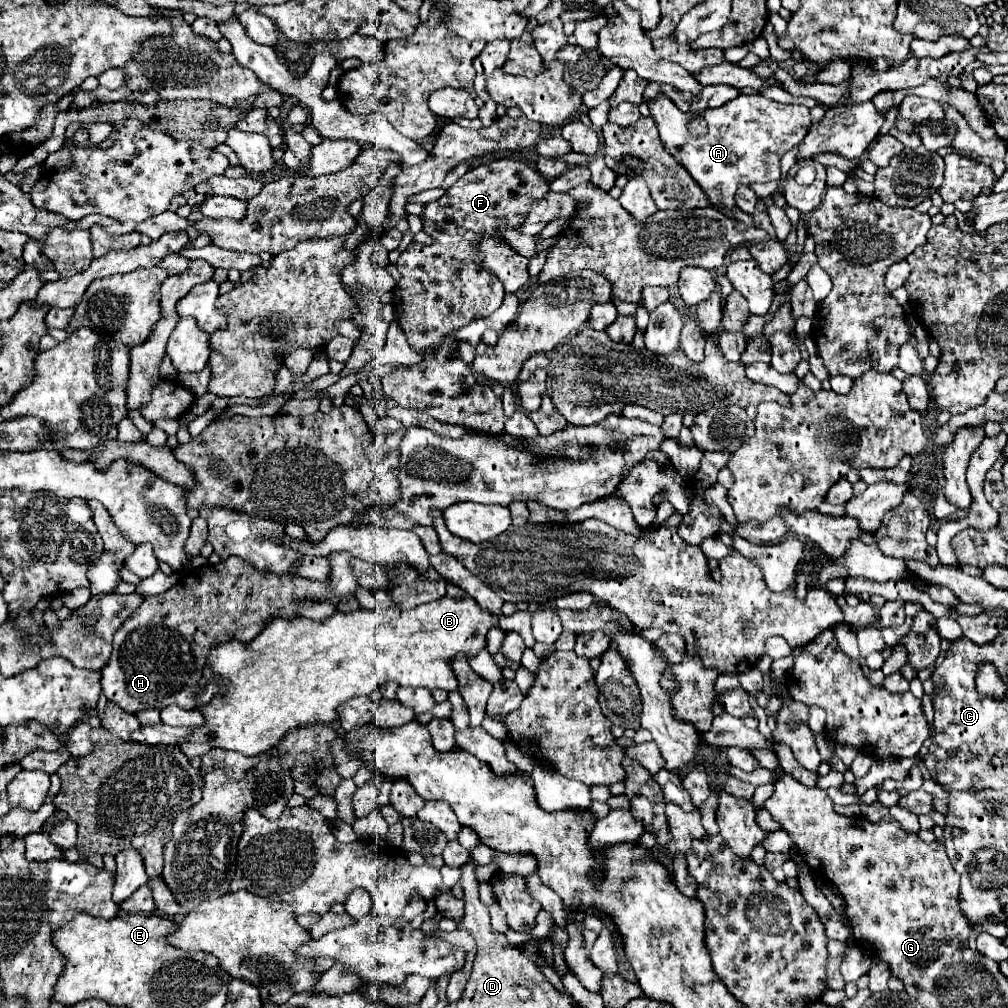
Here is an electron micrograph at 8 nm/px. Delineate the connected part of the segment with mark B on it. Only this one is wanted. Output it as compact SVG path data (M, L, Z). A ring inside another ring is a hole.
M447 584L447 596L445 596L445 598L441 598L441 600L437 600L437 602L429 602L429 604L419 604L419 606L415 606L413 610L399 610L399 608L385 608L385 610L383 610L383 608L375 608L373 612L369 612L369 610L365 610L365 608L359 608L359 610L353 612L353 614L335 612L331 618L327 618L327 620L323 620L323 622L313 622L313 620L303 618L303 616L297 618L297 620L281 620L281 618L275 618L275 620L271 620L271 622L265 626L265 630L263 630L251 644L239 644L239 640L231 640L231 642L227 642L227 644L217 646L217 648L209 654L209 668L205 670L205 682L217 678L217 680L225 682L225 684L229 686L229 690L227 690L223 696L217 696L217 700L209 702L209 706L197 708L197 710L205 716L207 724L201 726L201 728L195 728L195 730L193 730L193 740L181 744L181 750L185 752L187 758L203 756L203 754L207 754L211 748L233 750L233 752L241 752L241 754L245 754L245 756L259 756L261 752L267 752L269 748L277 746L277 742L279 742L289 730L293 730L293 728L303 728L303 726L319 724L319 722L321 722L321 724L333 722L333 720L337 718L337 706L339 706L339 704L343 704L343 702L347 702L347 700L351 700L351 698L355 698L355 696L367 696L367 694L371 694L377 686L381 686L381 684L385 684L385 682L395 682L395 684L399 684L399 686L411 686L411 688L425 686L425 688L429 688L429 690L431 690L431 688L443 688L443 690L451 692L451 690L457 688L457 680L455 680L455 676L453 676L453 672L451 672L451 668L449 668L451 658L453 658L455 654L459 654L459 652L463 652L463 654L473 654L473 656L475 656L479 650L483 650L485 644L487 644L487 630L489 630L491 626L495 626L495 624L497 624L497 618L491 616L489 612L481 610L481 608L477 606L477 602L475 602L471 596L467 596L467 592L463 592L461 588L457 588L455 584Z

